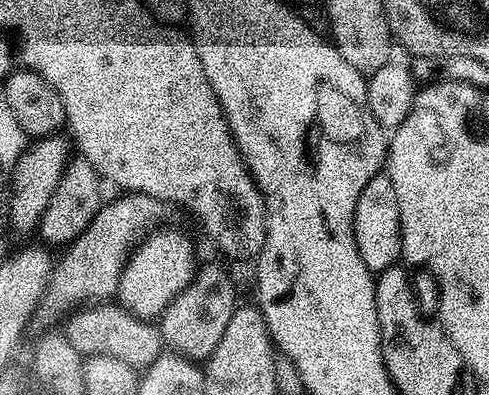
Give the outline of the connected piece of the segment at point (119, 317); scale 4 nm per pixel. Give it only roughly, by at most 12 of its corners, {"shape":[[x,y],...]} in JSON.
{"shape":[[87,305],[67,321],[84,357],[146,369],[164,350],[154,322],[118,305]]}

